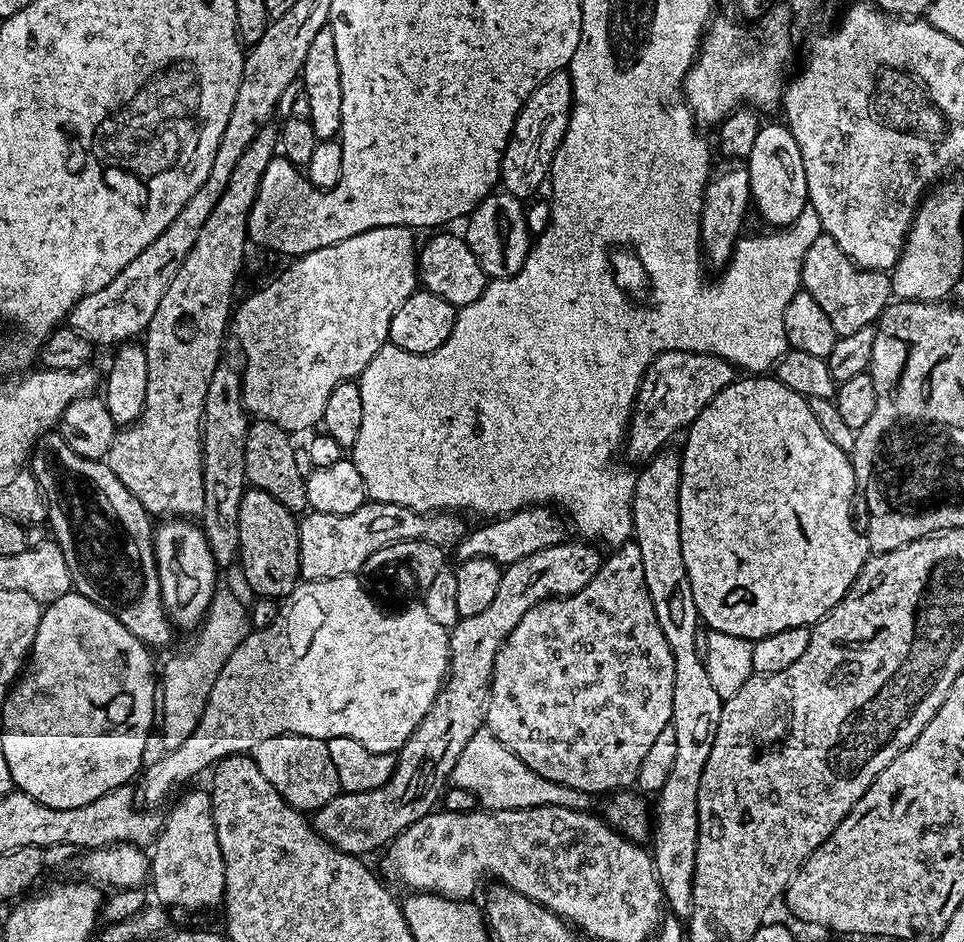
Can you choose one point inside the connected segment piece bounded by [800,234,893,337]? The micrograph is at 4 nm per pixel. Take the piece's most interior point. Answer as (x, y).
(852, 297)

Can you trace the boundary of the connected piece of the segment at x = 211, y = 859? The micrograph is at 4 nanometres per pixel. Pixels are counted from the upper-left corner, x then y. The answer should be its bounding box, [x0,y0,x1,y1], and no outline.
[150,791,224,912]

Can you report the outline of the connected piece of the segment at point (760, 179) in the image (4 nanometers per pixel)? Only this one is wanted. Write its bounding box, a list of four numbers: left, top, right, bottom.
[746,123,809,226]

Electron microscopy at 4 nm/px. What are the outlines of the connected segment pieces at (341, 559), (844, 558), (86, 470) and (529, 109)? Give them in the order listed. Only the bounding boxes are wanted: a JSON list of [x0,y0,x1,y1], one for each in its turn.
[[298,500,464,580],[680,374,870,642],[30,430,174,649],[500,71,572,202]]

